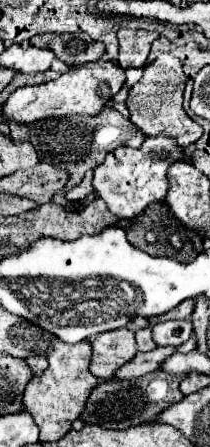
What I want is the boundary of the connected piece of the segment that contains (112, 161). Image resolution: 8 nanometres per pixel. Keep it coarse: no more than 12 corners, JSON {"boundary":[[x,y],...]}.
{"boundary":[[169,137],[119,147],[93,187],[119,219],[163,201],[167,167],[185,161]]}

